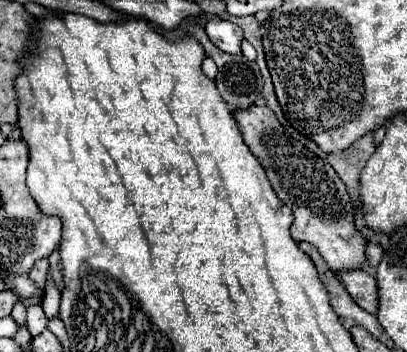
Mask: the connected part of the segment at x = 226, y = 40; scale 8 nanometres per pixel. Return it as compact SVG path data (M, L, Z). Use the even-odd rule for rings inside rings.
M212 18L206 24L206 34L214 42L214 46L218 46L222 52L228 54L240 52L240 42L244 40L244 34L238 24L222 18Z

